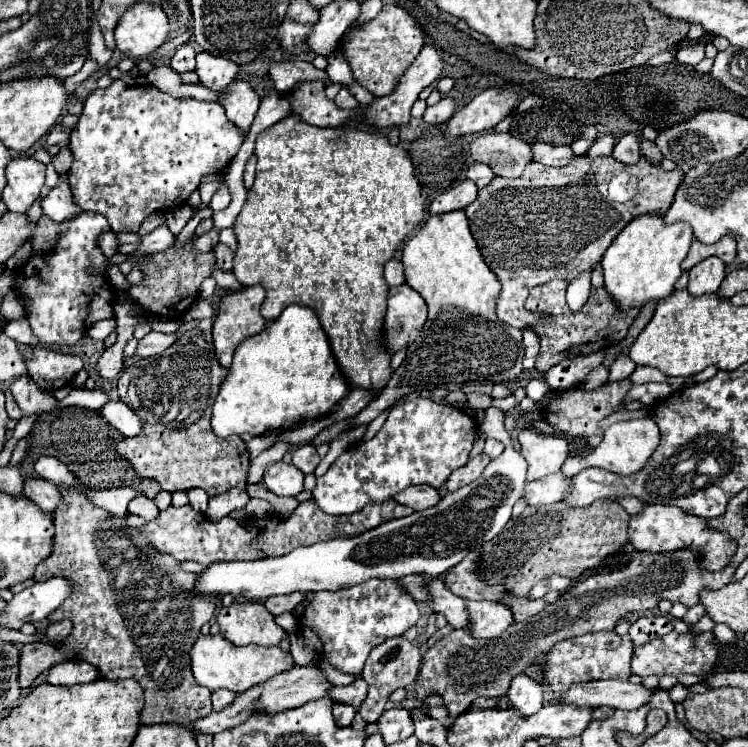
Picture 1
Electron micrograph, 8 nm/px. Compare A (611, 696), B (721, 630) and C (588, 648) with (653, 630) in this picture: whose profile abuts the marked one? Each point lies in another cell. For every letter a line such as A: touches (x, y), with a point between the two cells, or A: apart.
A: apart
B: apart
C: touches (631, 639)

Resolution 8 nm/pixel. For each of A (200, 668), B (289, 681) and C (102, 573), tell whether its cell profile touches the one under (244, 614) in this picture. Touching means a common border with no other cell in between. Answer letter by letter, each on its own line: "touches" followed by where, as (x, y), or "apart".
A: touches (245, 644)
B: apart
C: touches (214, 612)

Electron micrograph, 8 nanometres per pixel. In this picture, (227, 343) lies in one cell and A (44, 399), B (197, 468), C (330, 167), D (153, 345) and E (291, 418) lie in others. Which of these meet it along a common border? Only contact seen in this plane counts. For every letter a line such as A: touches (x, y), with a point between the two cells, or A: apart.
A: apart
B: touches (214, 347)
C: touches (263, 300)
D: apart
E: touches (241, 342)

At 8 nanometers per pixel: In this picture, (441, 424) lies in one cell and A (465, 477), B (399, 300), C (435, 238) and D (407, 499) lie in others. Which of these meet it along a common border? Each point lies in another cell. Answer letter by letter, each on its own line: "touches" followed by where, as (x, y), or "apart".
A: touches (454, 471)
B: apart
C: touches (409, 398)
D: touches (417, 484)

